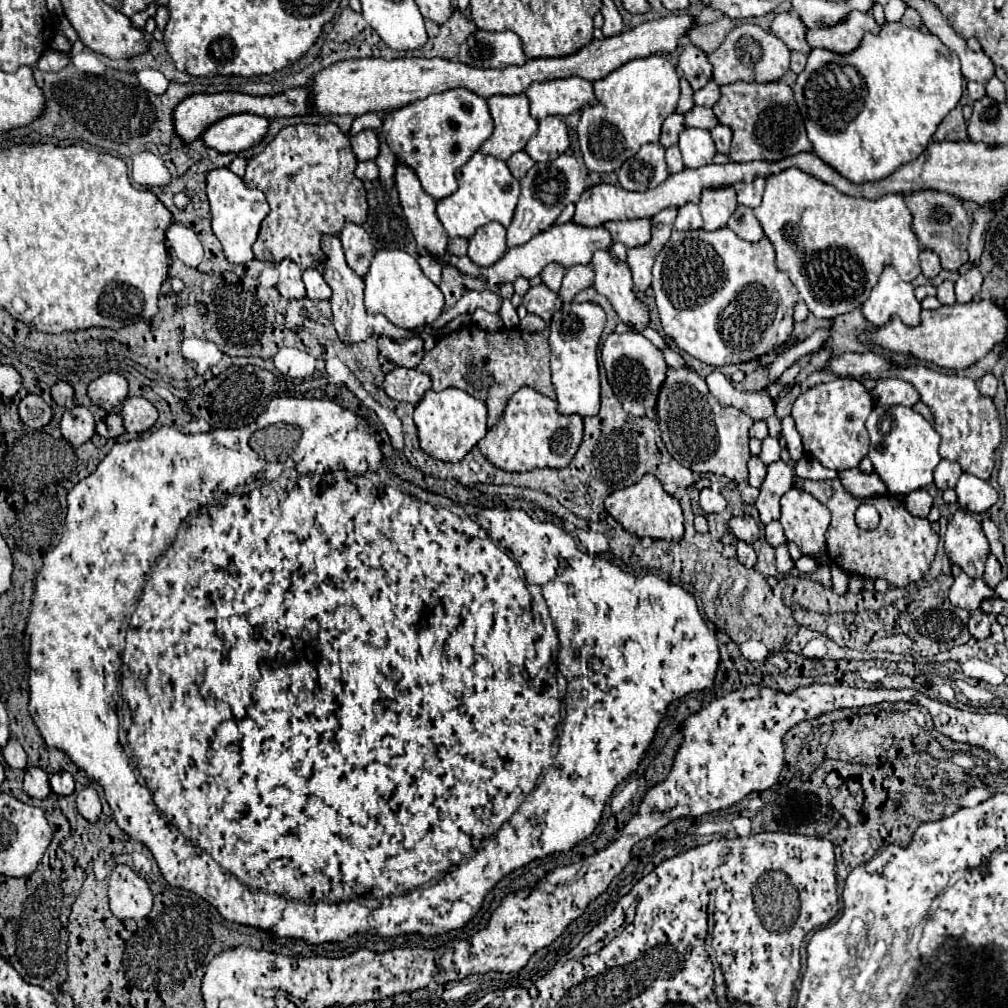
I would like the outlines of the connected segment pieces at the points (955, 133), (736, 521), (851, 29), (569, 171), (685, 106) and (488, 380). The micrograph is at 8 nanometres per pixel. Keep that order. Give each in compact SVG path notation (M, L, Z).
M957 105L937 127L933 133L933 141L965 141L967 139L967 125L963 121L961 105Z
M751 515L731 517L729 529L731 529L731 533L733 533L739 541L745 541L747 545L751 545L753 541L759 539L759 525L755 523L755 519L753 519Z
M851 13L851 17L843 21L843 25L823 27L815 31L809 29L807 41L813 49L821 47L833 53L851 53L861 45L865 33L879 33L879 25L875 23L875 19L867 13Z
M565 153L559 155L555 161L535 163L527 171L527 175L521 177L519 181L521 181L519 203L515 207L515 215L513 215L511 225L507 227L507 245L509 247L525 245L531 237L549 229L553 225L553 221L561 215L561 211L569 203L577 203L581 193L585 191L585 179L581 175L579 163L575 161L575 157L569 157Z
M681 77L681 99L679 99L679 107L677 113L687 113L693 107L693 89L689 85L689 81L685 77Z
M461 327L437 341L437 345L425 353L417 369L431 377L433 391L457 387L471 397L485 401L489 409L487 427L491 429L503 415L509 397L521 387L533 387L535 391L555 399L549 371L549 329L541 333L527 333L523 329L501 329L487 333L483 329Z

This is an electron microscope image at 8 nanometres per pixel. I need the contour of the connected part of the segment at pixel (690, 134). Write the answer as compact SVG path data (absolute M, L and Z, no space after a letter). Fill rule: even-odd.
M685 129L679 135L679 147L683 153L683 163L689 169L713 163L713 157L717 153L711 133L705 129Z

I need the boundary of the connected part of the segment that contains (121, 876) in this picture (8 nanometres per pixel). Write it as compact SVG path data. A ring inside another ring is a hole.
M117 865L109 877L109 905L119 919L141 919L153 907L153 895L143 877L127 865Z

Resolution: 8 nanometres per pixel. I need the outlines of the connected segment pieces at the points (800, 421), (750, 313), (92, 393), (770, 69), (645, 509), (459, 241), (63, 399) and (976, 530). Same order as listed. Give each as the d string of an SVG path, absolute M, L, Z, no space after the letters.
M835 379L829 383L817 383L805 389L793 403L791 417L795 419L797 431L803 441L803 451L815 457L823 467L845 471L859 465L869 449L869 433L865 429L865 419L873 409L869 391L861 381L855 379Z
M729 227L717 231L673 231L655 259L651 287L665 335L671 337L679 349L713 367L753 361L783 345L793 331L793 309L799 301L799 291L789 281L789 275L777 269L775 249L767 237L749 243Z
M105 373L101 377L97 377L95 381L89 383L89 399L103 407L103 409L113 409L119 403L123 403L127 399L129 393L129 385L127 379L119 373Z
M745 23L735 27L725 43L709 55L709 61L713 65L713 81L717 85L729 85L735 81L757 81L757 83L771 83L783 77L789 71L789 49L787 45L775 37L773 33Z
M643 475L635 485L613 491L605 499L605 509L617 523L623 525L627 533L635 537L651 537L667 541L679 541L683 537L683 511L677 499L663 491L655 475Z
M455 237L455 239L449 239L449 247L447 251L455 257L463 257L467 253L467 239L463 237Z
M59 381L59 383L55 383L53 389L51 389L51 397L53 397L53 401L55 401L57 405L65 405L69 399L73 399L73 387L71 387L69 383Z
M959 509L945 531L945 553L969 577L981 577L989 555L989 543L981 523L969 511Z

